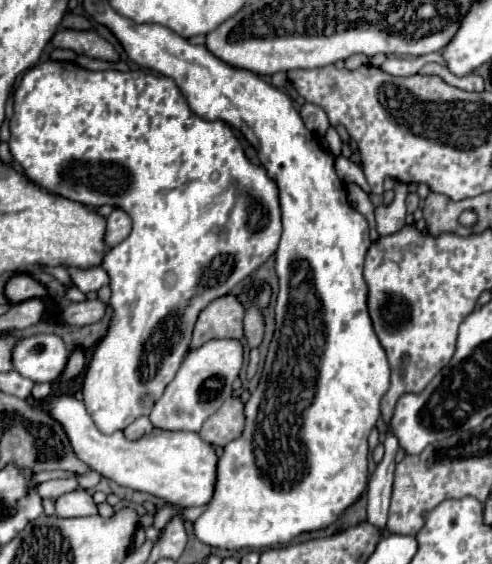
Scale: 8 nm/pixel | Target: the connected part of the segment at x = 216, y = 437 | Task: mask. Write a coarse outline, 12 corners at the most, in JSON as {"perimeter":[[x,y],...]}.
{"perimeter":[[228,398],[202,426],[200,438],[226,446],[244,428],[242,402]]}

